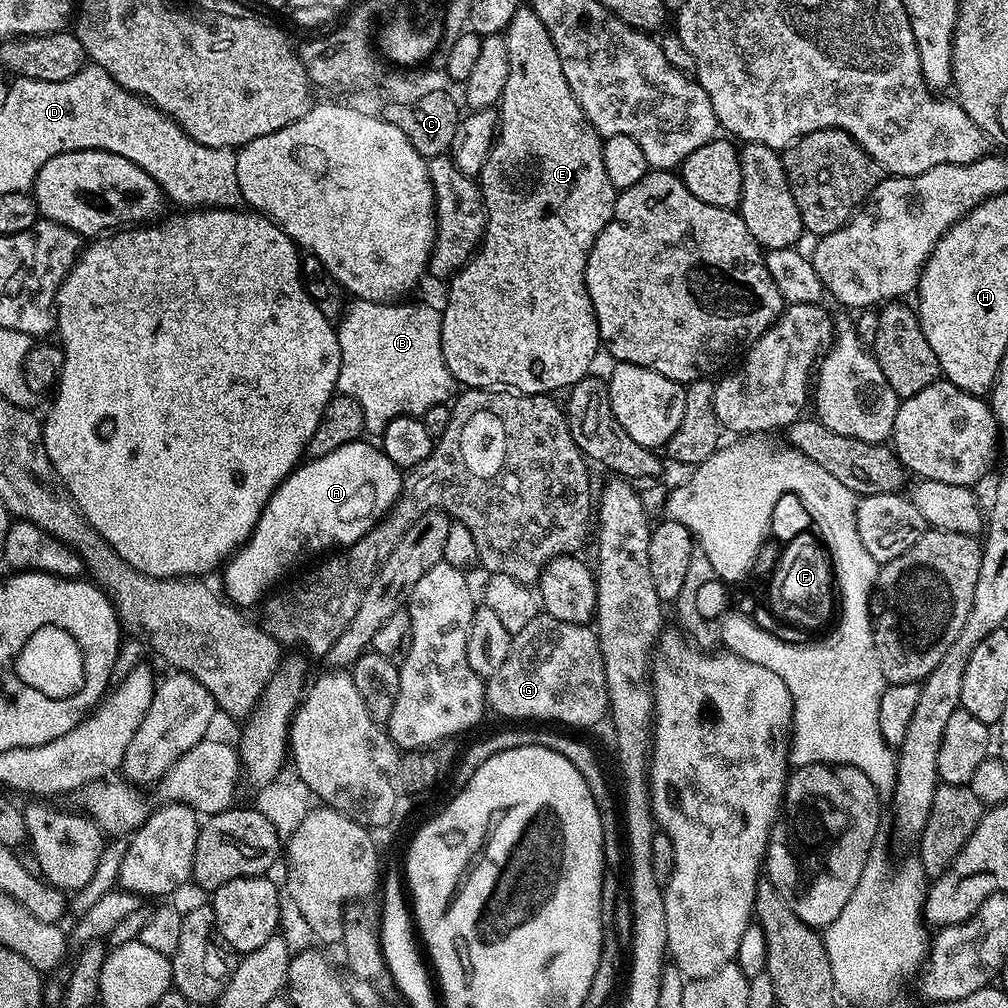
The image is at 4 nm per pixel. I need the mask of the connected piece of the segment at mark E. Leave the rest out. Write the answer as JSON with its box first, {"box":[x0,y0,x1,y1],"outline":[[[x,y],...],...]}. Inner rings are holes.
{"box":[441,6,618,396],"outline":[[[521,6],[510,18],[508,27],[512,30],[512,40],[544,40],[544,48],[548,48],[548,60],[510,60],[506,86],[502,90],[498,105],[498,131],[478,177],[480,193],[488,211],[486,230],[476,255],[451,277],[447,285],[448,301],[442,304],[441,311],[441,348],[446,366],[449,367],[455,383],[465,389],[511,390],[525,396],[542,396],[556,394],[559,388],[567,390],[583,380],[589,375],[591,368],[588,367],[591,366],[596,351],[598,353],[601,351],[602,341],[598,322],[592,309],[590,294],[586,290],[586,262],[588,252],[594,246],[598,234],[604,229],[606,222],[610,222],[618,189],[610,182],[610,178],[606,178],[606,166],[602,166],[602,137],[584,117],[583,110],[572,97],[572,91],[566,82],[566,74],[562,74],[562,62],[558,62],[558,50],[554,50],[554,42],[550,42],[550,34],[546,26],[542,26],[542,18],[538,18],[532,7]]]}

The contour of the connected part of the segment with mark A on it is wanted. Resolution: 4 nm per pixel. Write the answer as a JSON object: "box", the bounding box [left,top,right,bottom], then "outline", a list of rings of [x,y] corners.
{"box":[222,439,402,610],"outline":[[[358,439],[346,446],[338,446],[338,450],[333,450],[322,458],[301,463],[295,472],[290,473],[272,491],[272,497],[254,526],[252,537],[232,553],[222,568],[223,595],[237,608],[248,610],[251,604],[259,605],[273,587],[271,584],[287,568],[294,567],[303,552],[320,552],[332,543],[347,546],[358,542],[358,538],[370,531],[392,507],[400,493],[402,470],[397,464],[390,462],[390,458],[386,458],[386,454],[381,452],[375,443],[364,443],[363,439]]]}

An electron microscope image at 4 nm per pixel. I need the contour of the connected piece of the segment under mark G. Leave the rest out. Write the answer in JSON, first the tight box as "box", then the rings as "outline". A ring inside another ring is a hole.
{"box":[486,614,610,728],"outline":[[[538,614],[534,622],[529,622],[526,630],[515,633],[510,646],[510,654],[506,654],[506,662],[494,670],[494,674],[486,680],[486,704],[500,716],[509,716],[512,722],[548,722],[544,720],[557,720],[560,724],[573,724],[576,728],[588,728],[591,724],[596,724],[600,719],[607,717],[610,712],[608,703],[608,687],[606,686],[606,670],[602,662],[602,650],[596,637],[595,631],[588,624],[575,624],[574,622],[558,622],[558,618],[547,614]]]}

